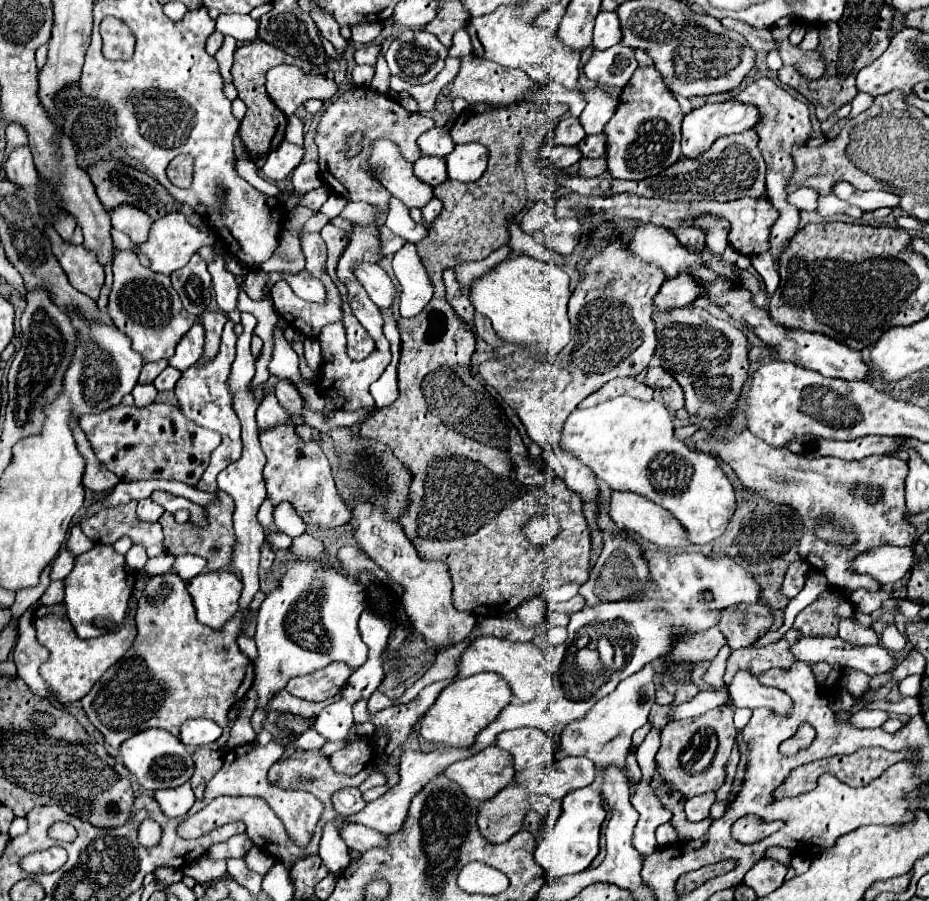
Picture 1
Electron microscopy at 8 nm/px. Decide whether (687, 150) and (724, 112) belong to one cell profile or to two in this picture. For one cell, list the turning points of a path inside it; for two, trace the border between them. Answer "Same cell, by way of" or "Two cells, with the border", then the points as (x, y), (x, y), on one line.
Same cell, by way of (707, 126)

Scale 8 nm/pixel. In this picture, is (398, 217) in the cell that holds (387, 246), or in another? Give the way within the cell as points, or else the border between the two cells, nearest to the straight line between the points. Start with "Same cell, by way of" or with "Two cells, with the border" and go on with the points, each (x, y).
Two cells, with the border (385, 224), (386, 227), (388, 227), (388, 229), (390, 229), (390, 231), (394, 233), (394, 235), (401, 237), (405, 242)

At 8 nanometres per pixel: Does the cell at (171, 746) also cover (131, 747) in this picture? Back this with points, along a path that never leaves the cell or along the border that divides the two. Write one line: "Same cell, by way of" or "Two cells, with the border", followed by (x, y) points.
Same cell, by way of (151, 751)

